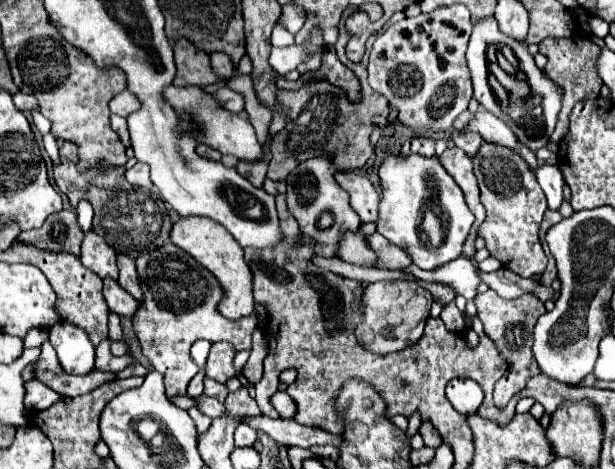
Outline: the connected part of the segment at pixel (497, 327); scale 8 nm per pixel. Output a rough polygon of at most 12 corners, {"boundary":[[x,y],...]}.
{"boundary":[[534,295],[474,299],[484,333],[510,371],[494,387],[498,409],[540,373],[532,329],[546,311]]}

